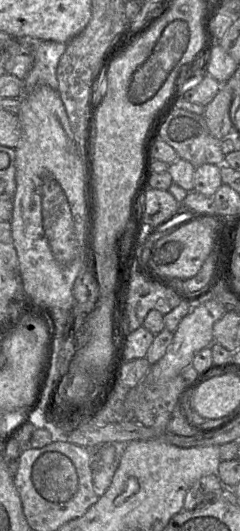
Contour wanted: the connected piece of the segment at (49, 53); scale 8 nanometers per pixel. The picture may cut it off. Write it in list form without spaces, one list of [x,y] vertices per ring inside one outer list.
[[[38,41],[32,68],[24,79],[25,91],[43,85],[58,90],[57,67],[66,46],[63,42]]]

